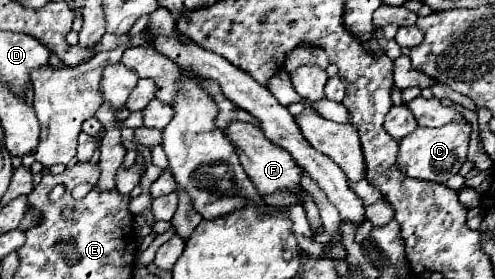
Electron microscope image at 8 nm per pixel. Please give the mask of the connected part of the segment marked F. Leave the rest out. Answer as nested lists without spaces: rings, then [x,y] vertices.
[[[234,121],[226,127],[226,137],[230,139],[230,143],[234,145],[238,157],[240,157],[240,163],[246,171],[246,175],[252,179],[254,187],[260,191],[262,197],[266,195],[274,195],[276,191],[286,191],[294,197],[298,197],[300,201],[306,201],[308,193],[302,189],[300,181],[302,181],[302,169],[296,165],[296,161],[292,159],[292,155],[288,155],[288,151],[276,147],[274,143],[270,143],[264,133],[256,127],[252,127],[250,123],[240,123],[240,121]]]

